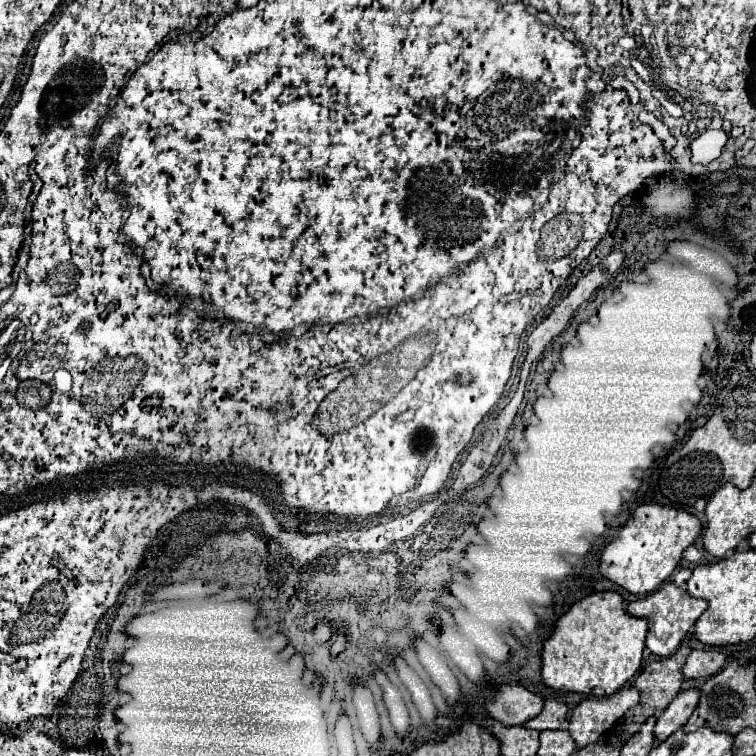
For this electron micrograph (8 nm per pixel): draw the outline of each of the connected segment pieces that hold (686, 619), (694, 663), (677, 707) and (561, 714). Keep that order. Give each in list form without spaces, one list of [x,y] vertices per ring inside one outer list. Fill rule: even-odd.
[[[667,581],[663,583],[655,593],[639,599],[639,601],[633,601],[629,603],[627,607],[627,613],[631,617],[641,617],[641,619],[647,619],[647,639],[645,639],[645,647],[659,655],[659,657],[669,657],[677,645],[681,643],[681,639],[687,635],[687,631],[695,625],[695,621],[699,619],[699,615],[707,609],[707,603],[703,599],[695,599],[695,597],[689,597],[687,591],[679,589],[673,581]]]
[[[711,649],[711,651],[691,651],[681,673],[683,679],[701,679],[701,677],[711,677],[717,673],[723,663],[725,663],[725,653]]]
[[[689,689],[689,691],[681,691],[673,703],[659,713],[657,723],[653,727],[653,735],[657,741],[665,741],[671,733],[675,733],[677,729],[681,729],[687,719],[691,717],[691,713],[695,711],[699,701],[699,691]]]
[[[547,699],[543,705],[541,715],[525,723],[525,729],[547,731],[547,729],[565,729],[567,725],[567,705],[557,699]]]

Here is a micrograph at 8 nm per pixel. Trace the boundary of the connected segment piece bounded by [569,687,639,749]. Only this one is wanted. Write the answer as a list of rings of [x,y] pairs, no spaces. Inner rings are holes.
[[[621,689],[607,697],[587,697],[571,713],[569,733],[575,745],[581,749],[595,743],[627,709],[635,707],[639,701],[637,689]]]

